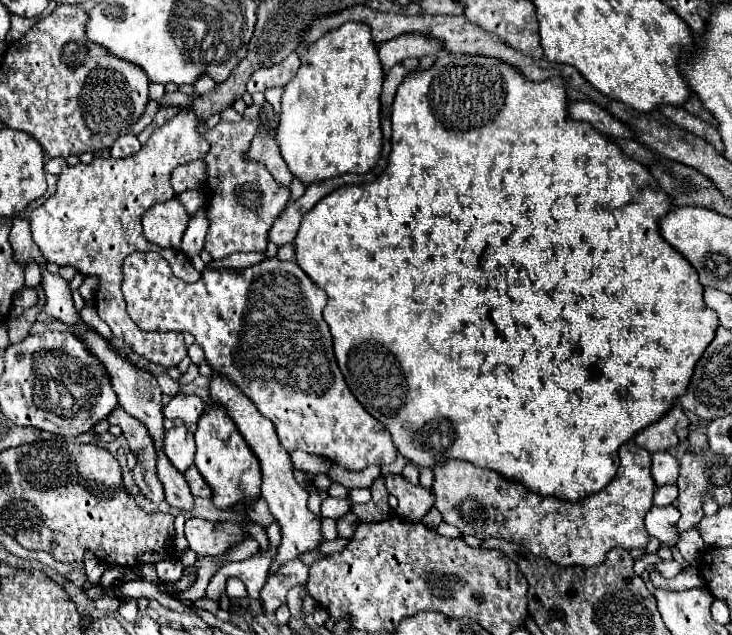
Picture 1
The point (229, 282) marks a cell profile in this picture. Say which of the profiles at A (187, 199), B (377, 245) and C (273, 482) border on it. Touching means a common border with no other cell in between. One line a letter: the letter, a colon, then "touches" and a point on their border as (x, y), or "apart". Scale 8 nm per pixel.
A: apart
B: touches (336, 358)
C: touches (274, 431)

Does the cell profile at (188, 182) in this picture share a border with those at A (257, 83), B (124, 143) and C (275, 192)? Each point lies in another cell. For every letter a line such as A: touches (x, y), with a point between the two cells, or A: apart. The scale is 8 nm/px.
A: apart
B: apart
C: touches (206, 174)

